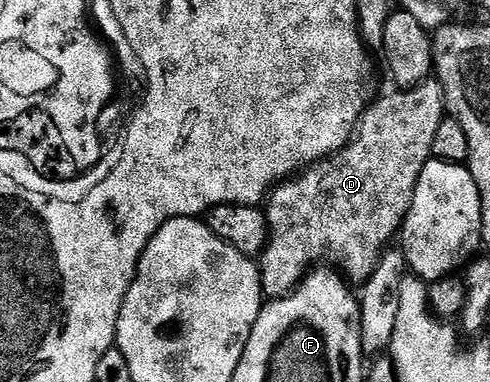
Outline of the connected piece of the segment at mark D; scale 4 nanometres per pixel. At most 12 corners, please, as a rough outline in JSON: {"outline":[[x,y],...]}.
{"outline":[[435,79],[273,188],[265,298],[353,286],[404,228],[446,116]]}

